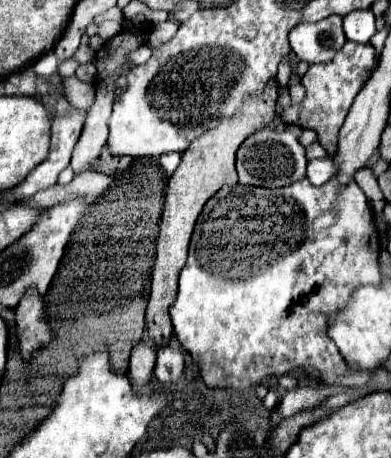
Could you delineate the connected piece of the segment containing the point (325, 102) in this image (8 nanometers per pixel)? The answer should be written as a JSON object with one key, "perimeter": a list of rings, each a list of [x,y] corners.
{"perimeter":[[[345,42],[343,50],[335,54],[331,62],[325,64],[311,64],[307,74],[301,78],[305,86],[305,98],[299,104],[289,104],[281,112],[281,122],[297,124],[301,128],[309,128],[317,132],[319,144],[327,150],[329,156],[337,154],[337,140],[339,130],[345,122],[345,116],[353,104],[353,98],[369,80],[375,64],[375,48],[373,46],[359,46],[353,42]]]}

